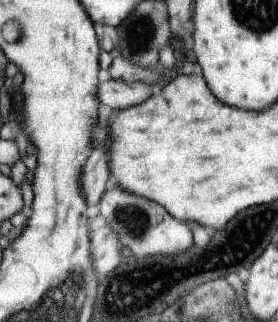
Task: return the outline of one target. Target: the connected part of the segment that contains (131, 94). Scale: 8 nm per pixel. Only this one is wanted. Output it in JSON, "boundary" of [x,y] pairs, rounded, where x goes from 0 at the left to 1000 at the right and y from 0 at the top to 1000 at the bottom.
{"boundary":[[[374,233],[356,270],[356,292],[363,298],[363,342],[356,342],[363,385],[378,385],[385,360],[399,348],[414,348],[414,342],[450,342],[450,335],[514,323],[543,298],[543,286],[554,286],[568,267],[572,261],[543,267],[514,245],[453,261],[442,252],[406,252]]]}

